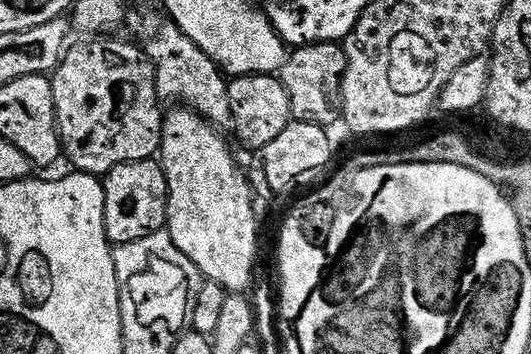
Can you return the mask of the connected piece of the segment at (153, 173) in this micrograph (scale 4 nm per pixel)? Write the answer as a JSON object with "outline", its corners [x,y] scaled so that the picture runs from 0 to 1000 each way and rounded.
{"outline":[[[301,455],[249,458],[217,472],[196,506],[198,644],[215,686],[275,672],[313,636],[318,613],[320,494]]]}

